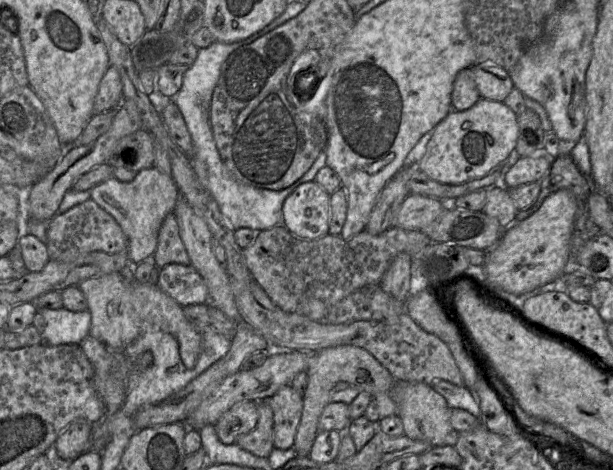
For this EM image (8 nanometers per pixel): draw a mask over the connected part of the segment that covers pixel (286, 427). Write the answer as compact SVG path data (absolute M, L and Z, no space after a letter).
M290 384L281 387L267 402L274 415L274 447L281 450L293 447L303 412L303 397Z

